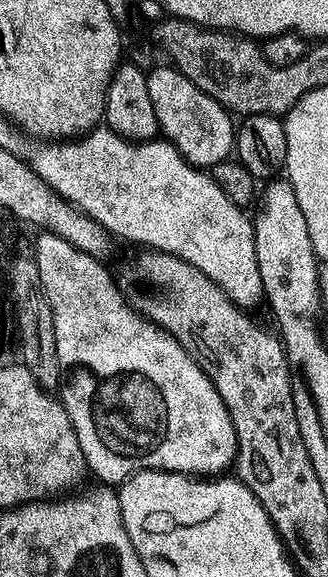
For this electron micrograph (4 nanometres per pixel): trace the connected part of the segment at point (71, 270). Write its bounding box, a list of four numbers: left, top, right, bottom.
[30,233,236,485]

